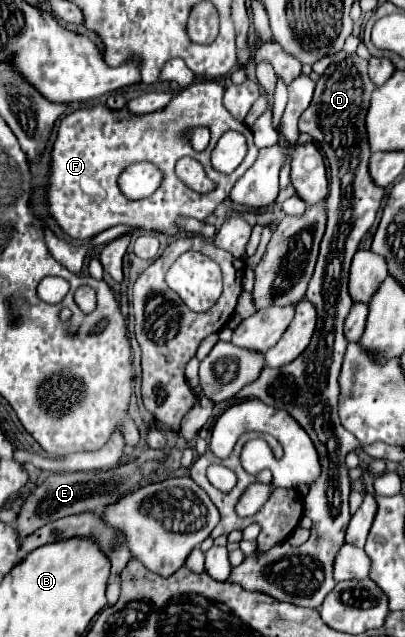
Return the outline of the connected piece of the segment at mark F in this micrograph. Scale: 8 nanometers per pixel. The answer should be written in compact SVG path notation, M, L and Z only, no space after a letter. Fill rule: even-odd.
M201 81L189 85L171 103L147 115L135 115L129 109L109 109L107 105L95 105L89 109L79 109L69 113L61 121L61 129L57 133L57 141L53 145L51 157L51 183L49 183L49 213L61 225L61 229L79 239L79 237L95 237L97 233L115 227L115 225L129 225L135 229L163 233L169 237L177 237L181 233L177 219L179 217L193 217L197 221L207 221L213 215L219 203L223 203L237 179L255 163L257 149L253 143L253 133L247 125L239 123L225 107L223 107L223 87L215 81ZM187 119L205 119L193 125L195 121ZM185 125L185 127L183 127ZM189 127L209 127L211 143L203 153L197 153L191 143L187 141ZM225 131L239 131L245 135L249 151L241 171L231 175L219 175L209 161L209 155ZM181 157L193 157L201 161L205 167L207 177L215 183L213 195L203 195L187 185L183 185L175 175L175 163ZM149 161L163 169L163 183L159 189L147 197L131 201L119 189L119 175L133 163Z

